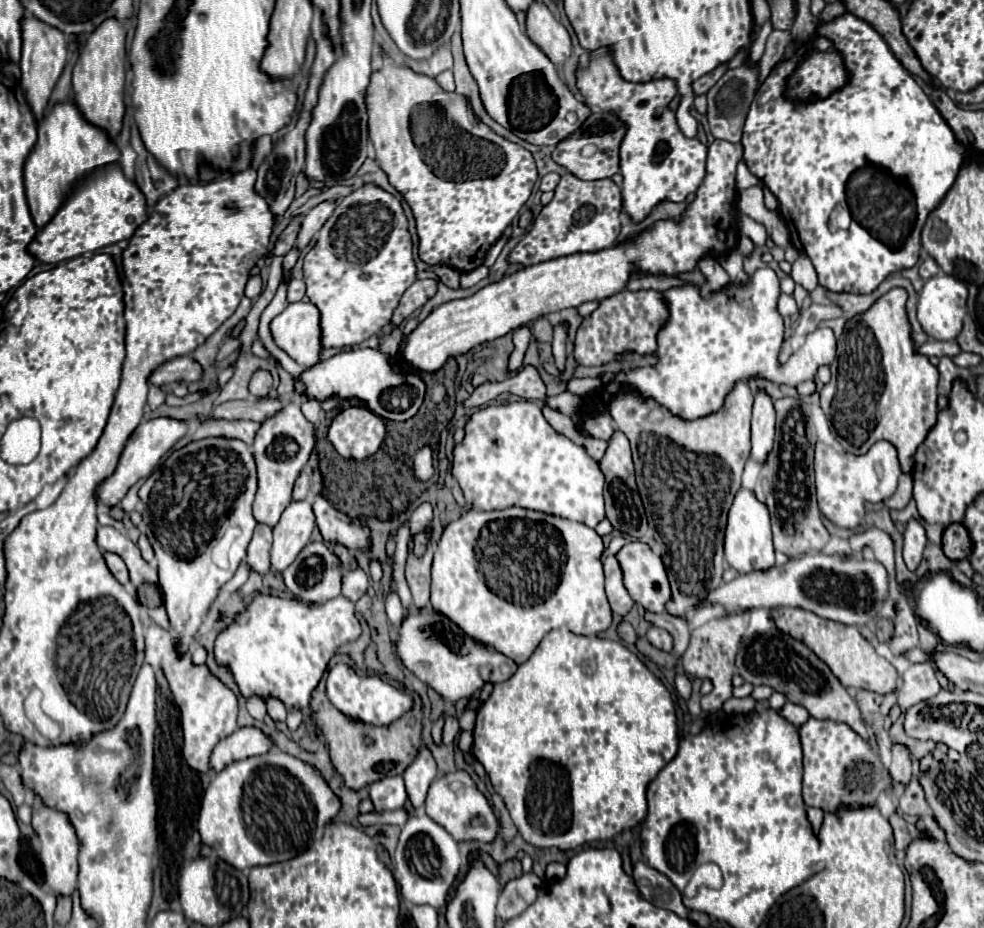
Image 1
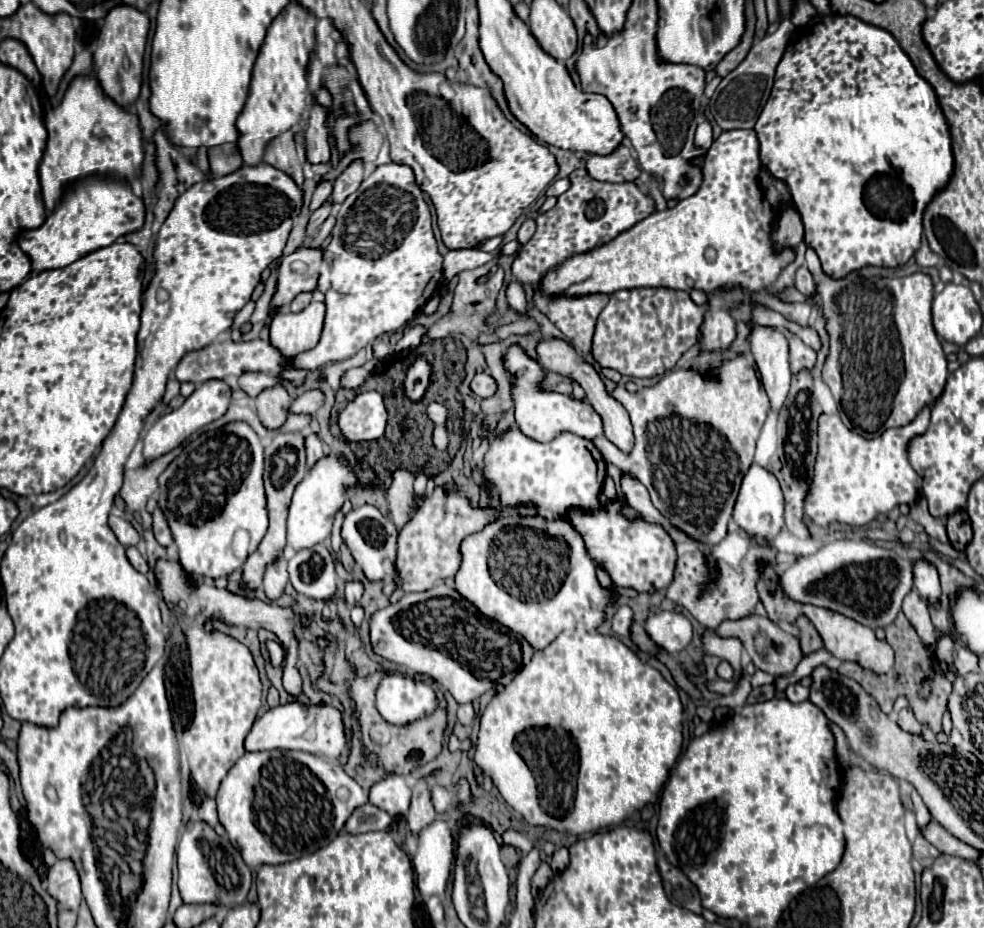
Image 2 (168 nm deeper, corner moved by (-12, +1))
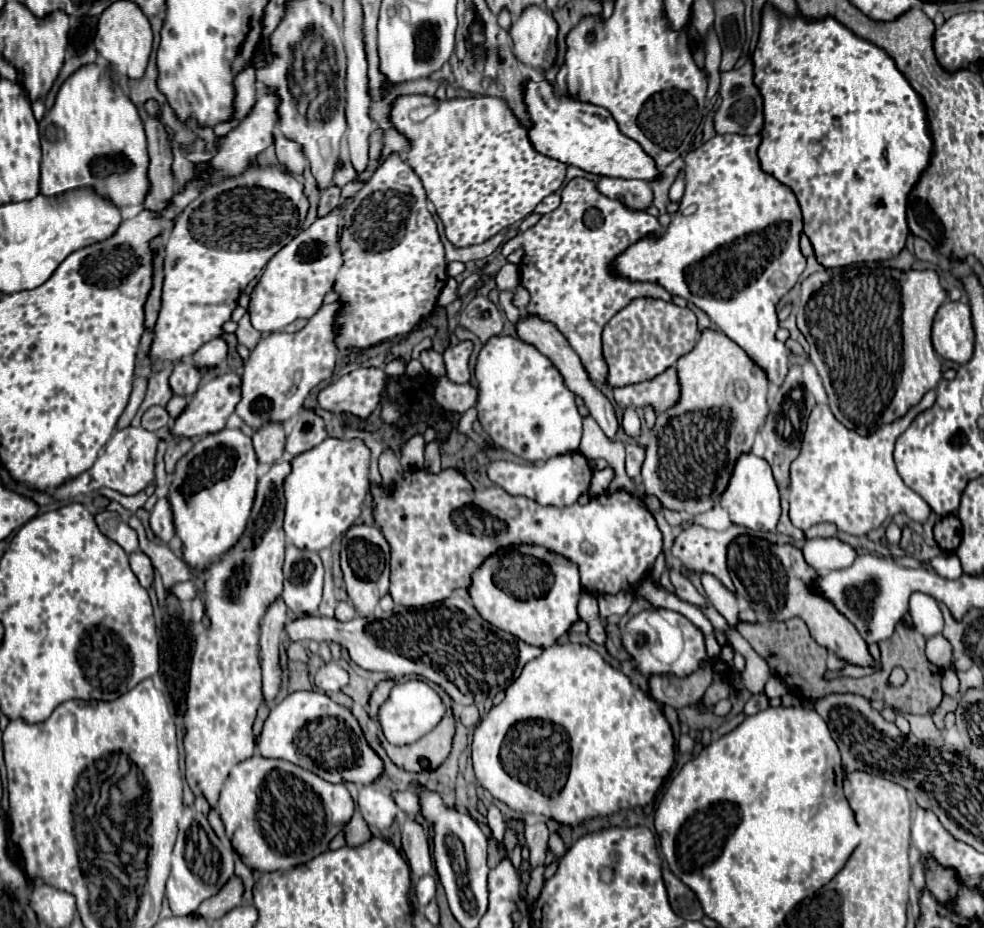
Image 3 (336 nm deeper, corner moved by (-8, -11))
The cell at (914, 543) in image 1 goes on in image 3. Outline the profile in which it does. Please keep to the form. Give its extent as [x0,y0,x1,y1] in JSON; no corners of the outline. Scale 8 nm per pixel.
[909,594,943,638]

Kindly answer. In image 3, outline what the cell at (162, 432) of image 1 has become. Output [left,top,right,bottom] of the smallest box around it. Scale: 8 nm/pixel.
[171,374,241,440]

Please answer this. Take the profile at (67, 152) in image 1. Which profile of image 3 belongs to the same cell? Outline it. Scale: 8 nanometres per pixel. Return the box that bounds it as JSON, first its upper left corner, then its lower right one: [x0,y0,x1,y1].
[39,64,149,208]

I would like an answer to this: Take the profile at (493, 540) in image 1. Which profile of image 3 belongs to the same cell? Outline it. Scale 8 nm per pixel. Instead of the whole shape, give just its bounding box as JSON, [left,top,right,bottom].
[469,544,583,648]

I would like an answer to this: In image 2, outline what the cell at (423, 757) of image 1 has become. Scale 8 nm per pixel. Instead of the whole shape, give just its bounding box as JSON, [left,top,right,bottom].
[407,780,435,838]

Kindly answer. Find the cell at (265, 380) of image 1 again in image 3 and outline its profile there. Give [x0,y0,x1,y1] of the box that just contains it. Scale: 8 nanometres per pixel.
[253,422,285,462]

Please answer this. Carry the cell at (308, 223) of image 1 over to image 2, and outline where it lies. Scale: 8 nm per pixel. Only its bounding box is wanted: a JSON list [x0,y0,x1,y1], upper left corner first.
[333,160,365,202]

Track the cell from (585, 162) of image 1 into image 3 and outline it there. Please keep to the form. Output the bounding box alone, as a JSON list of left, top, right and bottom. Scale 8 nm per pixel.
[597,178,653,210]

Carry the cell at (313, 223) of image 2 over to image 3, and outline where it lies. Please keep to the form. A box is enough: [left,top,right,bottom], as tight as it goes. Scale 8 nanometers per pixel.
[317,184,341,218]

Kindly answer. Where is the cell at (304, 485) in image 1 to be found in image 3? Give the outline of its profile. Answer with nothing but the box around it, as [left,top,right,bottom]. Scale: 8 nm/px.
[285,410,327,456]

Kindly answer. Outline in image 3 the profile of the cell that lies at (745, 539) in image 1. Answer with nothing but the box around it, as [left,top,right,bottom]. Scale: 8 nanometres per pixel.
[721,454,781,530]

